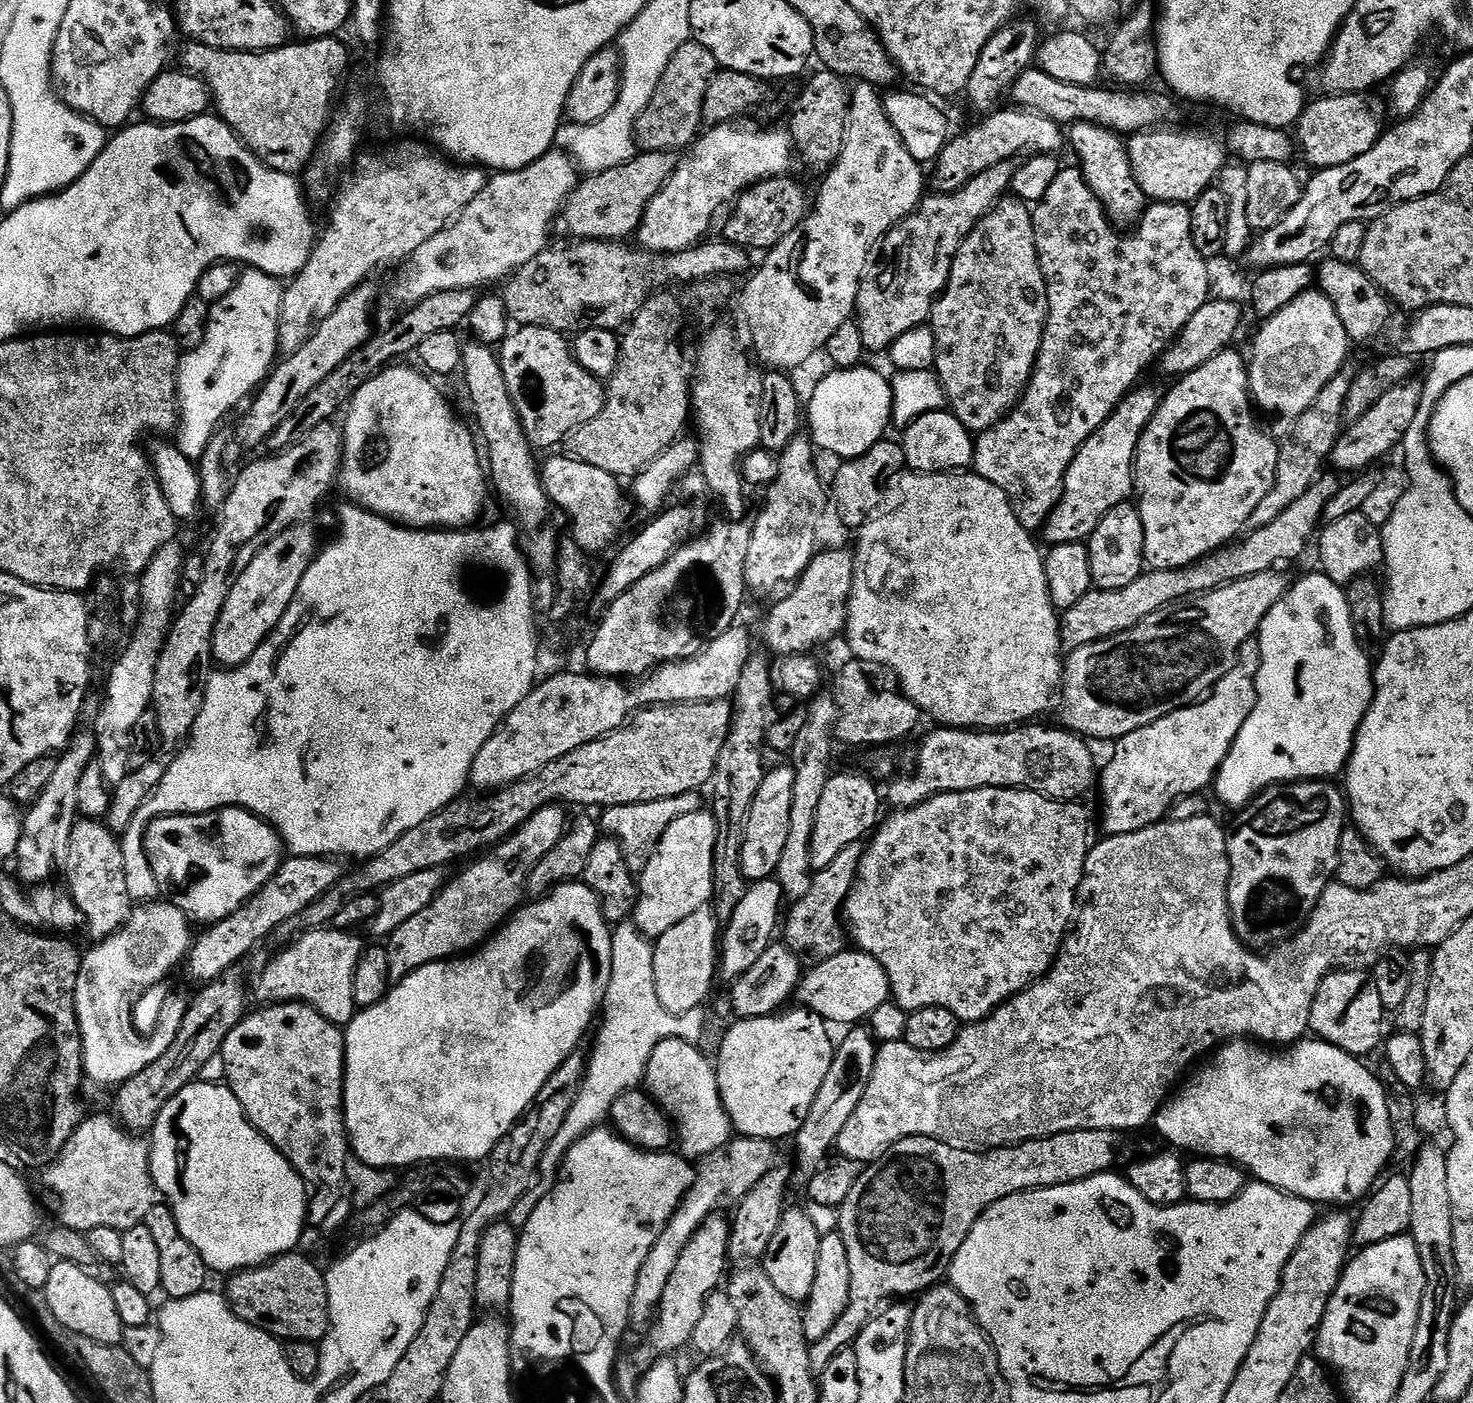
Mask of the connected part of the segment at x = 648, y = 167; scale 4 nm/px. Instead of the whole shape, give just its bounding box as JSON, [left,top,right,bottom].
[562,151,677,241]

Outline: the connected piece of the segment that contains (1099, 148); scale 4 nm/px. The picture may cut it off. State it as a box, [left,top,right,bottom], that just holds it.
[1070,124,1150,230]

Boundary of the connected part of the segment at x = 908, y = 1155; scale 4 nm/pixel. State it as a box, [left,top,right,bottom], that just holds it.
[811,1128,1120,1374]

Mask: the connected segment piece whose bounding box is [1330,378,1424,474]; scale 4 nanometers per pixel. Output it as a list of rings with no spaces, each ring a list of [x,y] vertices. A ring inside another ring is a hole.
[[[1413,378],[1394,386],[1394,390],[1382,394],[1382,398],[1378,398],[1376,404],[1367,405],[1361,411],[1364,413],[1352,425],[1349,423],[1343,429],[1340,439],[1336,441],[1330,457],[1331,467],[1341,468],[1341,470],[1336,469],[1341,473],[1360,474],[1371,469],[1376,464],[1375,460],[1382,459],[1391,448],[1399,449],[1406,430],[1410,430],[1410,422],[1414,422],[1414,414],[1418,414],[1423,389],[1423,383],[1419,379]]]

